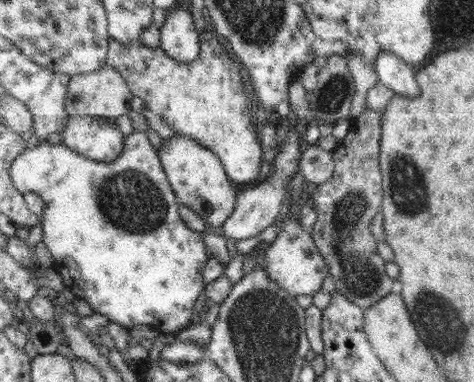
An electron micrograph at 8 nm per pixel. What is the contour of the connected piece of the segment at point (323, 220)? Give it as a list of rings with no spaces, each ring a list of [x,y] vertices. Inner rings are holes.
[[[366,107],[355,118],[347,134],[331,152],[333,172],[331,178],[318,184],[311,195],[315,222],[311,240],[326,262],[335,291],[350,304],[368,308],[396,289],[394,281],[384,272],[384,260],[375,250],[376,240],[368,225],[376,211],[380,211],[382,191],[381,173],[377,155],[381,125],[379,113]]]

